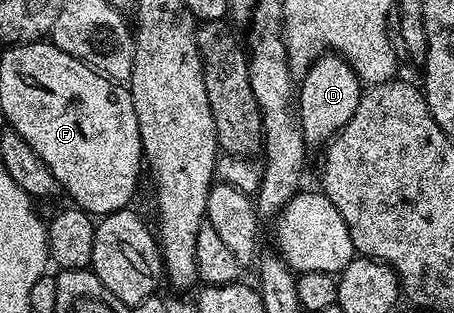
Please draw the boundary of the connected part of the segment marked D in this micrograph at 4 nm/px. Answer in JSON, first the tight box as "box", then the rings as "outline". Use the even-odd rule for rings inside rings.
{"box":[298,54,362,145],"outline":[[[335,54],[317,57],[298,84],[298,123],[305,145],[327,145],[354,118],[362,95],[362,81],[352,67]]]}

